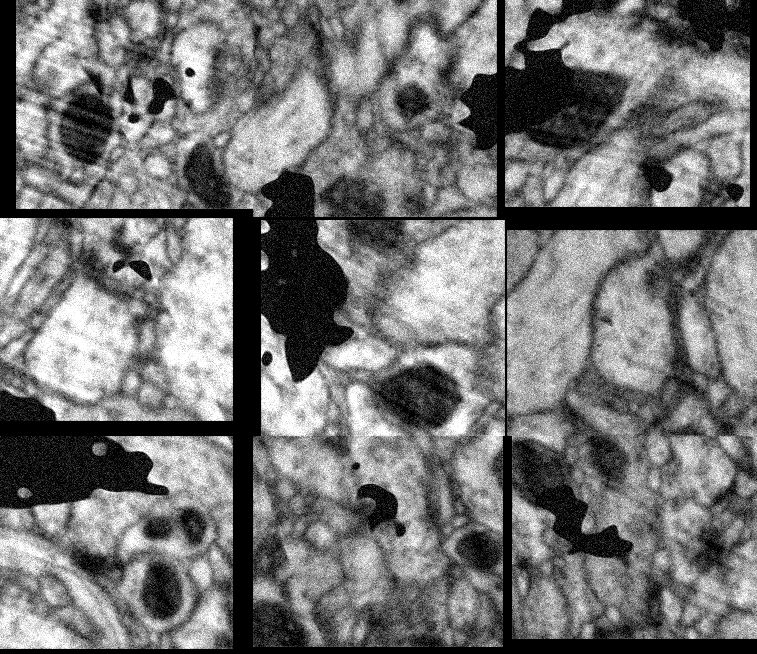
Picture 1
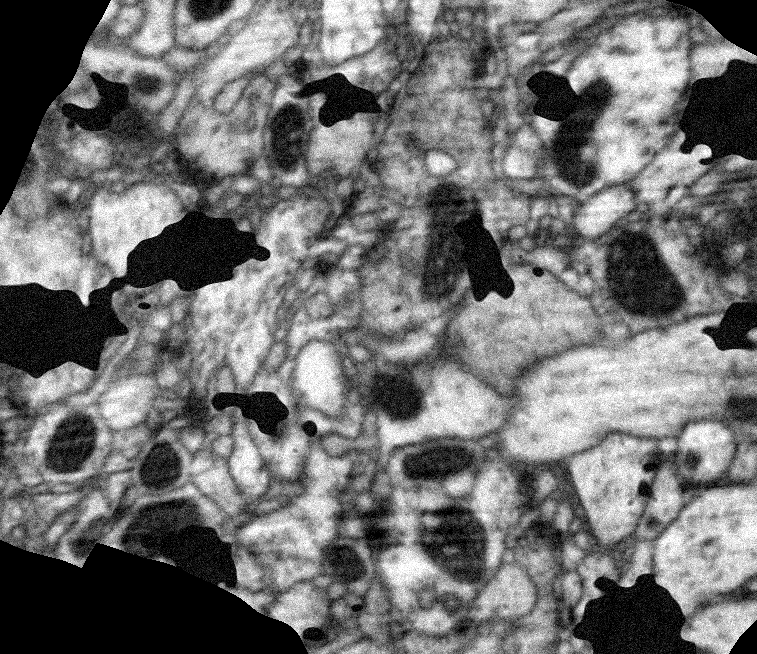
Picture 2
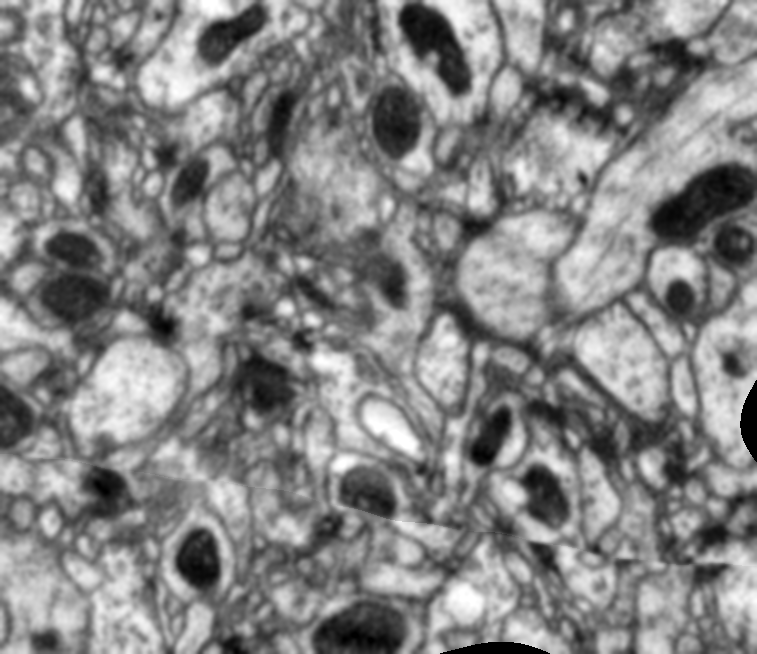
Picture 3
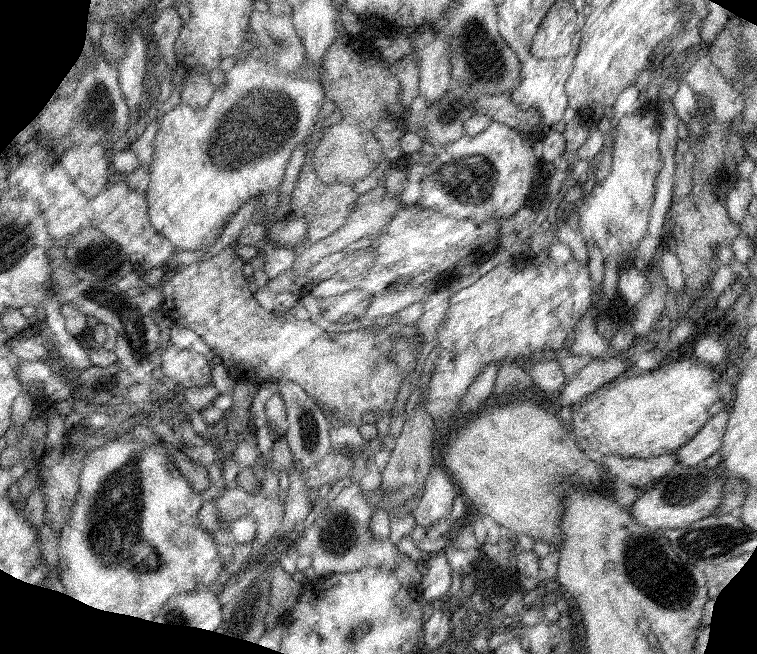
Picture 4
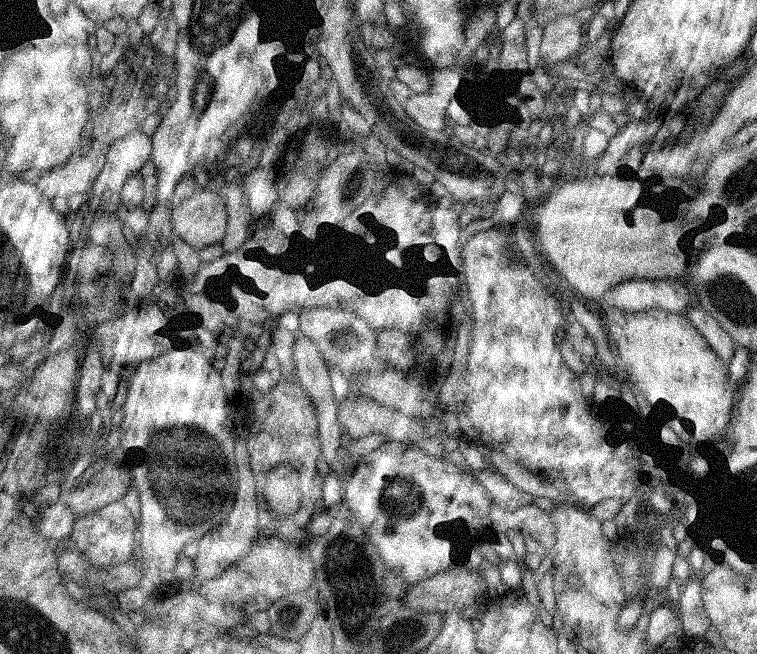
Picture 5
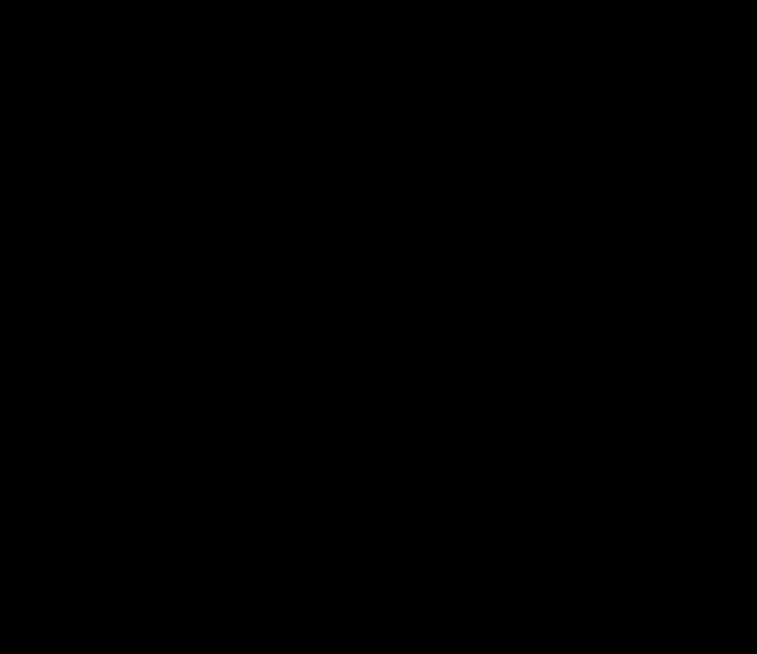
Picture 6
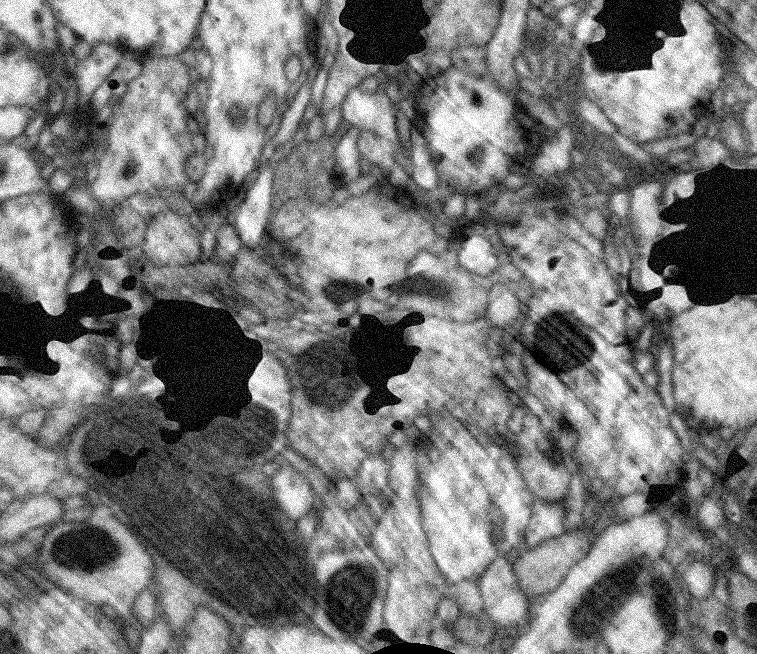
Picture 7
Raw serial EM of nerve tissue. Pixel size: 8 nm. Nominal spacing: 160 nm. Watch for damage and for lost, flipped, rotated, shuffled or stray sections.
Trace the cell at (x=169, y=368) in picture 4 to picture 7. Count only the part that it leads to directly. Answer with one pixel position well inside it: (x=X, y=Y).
(x=170, y=240)

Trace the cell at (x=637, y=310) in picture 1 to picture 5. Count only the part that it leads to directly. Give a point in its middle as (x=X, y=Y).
(x=664, y=355)

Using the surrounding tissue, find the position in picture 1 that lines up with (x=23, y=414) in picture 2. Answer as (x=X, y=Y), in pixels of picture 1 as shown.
(x=105, y=563)

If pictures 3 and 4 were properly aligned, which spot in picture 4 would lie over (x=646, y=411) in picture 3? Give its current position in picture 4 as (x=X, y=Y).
(x=685, y=384)

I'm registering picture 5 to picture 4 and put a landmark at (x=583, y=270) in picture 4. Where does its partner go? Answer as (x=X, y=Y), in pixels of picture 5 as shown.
(x=547, y=454)

